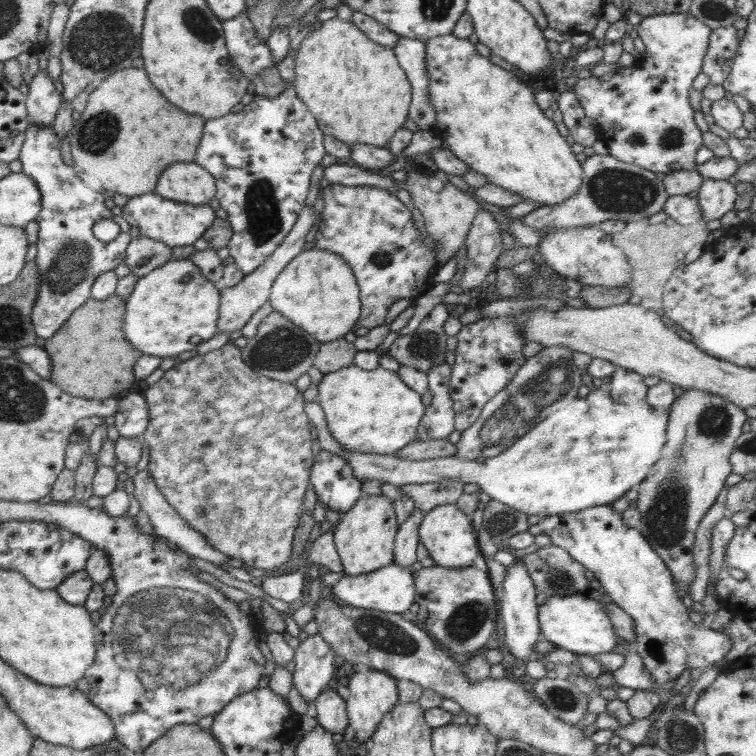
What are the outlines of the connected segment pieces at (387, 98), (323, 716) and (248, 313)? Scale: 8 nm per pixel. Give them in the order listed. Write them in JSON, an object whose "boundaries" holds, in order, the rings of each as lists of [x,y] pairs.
{"boundaries":[[[[335,17],[320,23],[316,31],[304,38],[296,52],[295,63],[296,95],[310,109],[323,134],[329,134],[349,146],[361,142],[387,147],[394,133],[402,128],[409,116],[412,88],[406,73],[398,65],[394,51],[368,39],[352,21]]],[[[324,689],[315,700],[317,724],[335,734],[344,734],[349,725],[347,702],[334,689]]],[[[304,207],[298,215],[294,226],[290,232],[284,237],[278,248],[249,275],[245,275],[243,280],[231,287],[219,289],[220,293],[220,316],[217,320],[217,328],[221,332],[230,335],[235,330],[241,330],[242,327],[250,320],[250,317],[261,308],[265,302],[268,302],[271,288],[276,277],[282,272],[283,268],[295,257],[303,251],[304,244],[308,242],[306,236],[311,232],[316,220],[316,210],[314,207]]]]}

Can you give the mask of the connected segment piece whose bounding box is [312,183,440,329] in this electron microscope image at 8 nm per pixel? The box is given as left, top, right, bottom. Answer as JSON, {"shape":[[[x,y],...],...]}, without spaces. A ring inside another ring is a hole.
{"shape":[[[330,183],[322,187],[321,195],[324,198],[324,208],[320,213],[318,232],[312,240],[314,248],[327,250],[339,254],[346,264],[352,268],[359,286],[362,312],[357,320],[357,326],[368,329],[384,324],[384,319],[394,302],[402,298],[416,300],[432,284],[432,277],[437,273],[440,264],[435,259],[435,251],[428,247],[420,237],[414,225],[410,210],[392,193],[375,186],[344,186]]]}

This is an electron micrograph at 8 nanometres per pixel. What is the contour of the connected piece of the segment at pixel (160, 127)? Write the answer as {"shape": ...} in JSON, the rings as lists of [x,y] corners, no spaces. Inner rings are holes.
{"shape":[[[126,68],[110,74],[88,96],[86,109],[69,135],[74,164],[96,176],[104,190],[124,196],[153,192],[162,170],[173,163],[192,163],[206,120],[170,104],[148,80],[146,71]]]}

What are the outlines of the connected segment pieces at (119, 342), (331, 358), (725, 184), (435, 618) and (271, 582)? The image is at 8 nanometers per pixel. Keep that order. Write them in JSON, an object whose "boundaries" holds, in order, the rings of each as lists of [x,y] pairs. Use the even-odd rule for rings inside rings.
{"boundaries":[[[[116,293],[106,300],[88,299],[64,323],[64,326],[45,339],[44,350],[52,360],[50,382],[80,398],[105,399],[114,397],[122,390],[130,388],[135,381],[133,373],[138,352],[130,348],[128,340],[123,335],[123,320],[126,310],[126,298],[120,298]],[[58,354],[70,354],[70,362],[60,362]]],[[[343,337],[332,342],[324,342],[319,346],[313,366],[323,374],[336,372],[353,364],[353,358],[357,351],[355,344],[346,341]]],[[[712,178],[703,181],[698,189],[702,220],[720,220],[730,209],[734,208],[737,192],[735,183]]],[[[438,565],[422,567],[414,571],[414,585],[416,585],[414,602],[419,606],[416,614],[419,618],[418,623],[440,648],[445,647],[451,655],[458,654],[462,661],[482,651],[482,647],[490,640],[490,634],[496,629],[495,614],[500,606],[488,572],[478,570],[474,565],[464,568],[444,568]]],[[[300,572],[271,573],[263,578],[262,590],[272,598],[278,598],[284,602],[294,602],[302,596],[304,590],[304,574]]]]}

